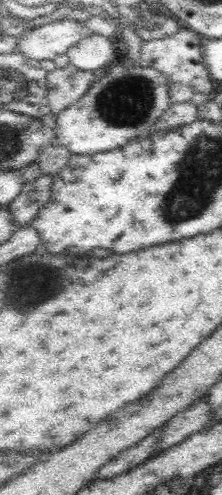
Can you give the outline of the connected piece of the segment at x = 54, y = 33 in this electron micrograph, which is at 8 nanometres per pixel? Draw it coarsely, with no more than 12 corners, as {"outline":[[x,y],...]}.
{"outline":[[57,20],[37,26],[18,41],[37,62],[67,55],[97,35],[86,22]]}

